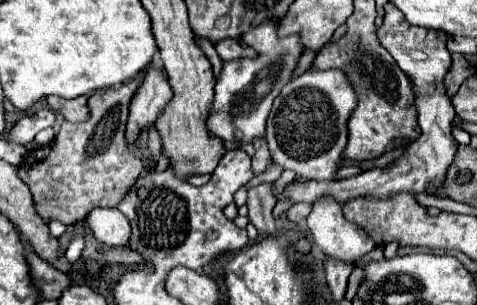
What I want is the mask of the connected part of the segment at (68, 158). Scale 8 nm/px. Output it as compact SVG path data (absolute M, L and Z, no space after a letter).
M141 76L121 84L119 88L97 90L89 98L91 118L87 122L83 122L83 124L63 122L63 128L59 130L59 134L55 136L55 140L51 144L27 154L27 162L31 162L33 166L29 170L19 170L19 176L31 188L37 212L41 214L43 220L49 222L51 218L55 218L67 226L75 224L75 222L87 218L87 214L97 206L115 208L119 204L119 200L125 196L125 192L129 192L131 184L135 184L135 180L139 178L143 168L141 168L141 158L137 158L133 148L127 146L127 142L125 142L125 122L127 122L127 114L129 114L129 100L133 98L139 82L141 82Z

